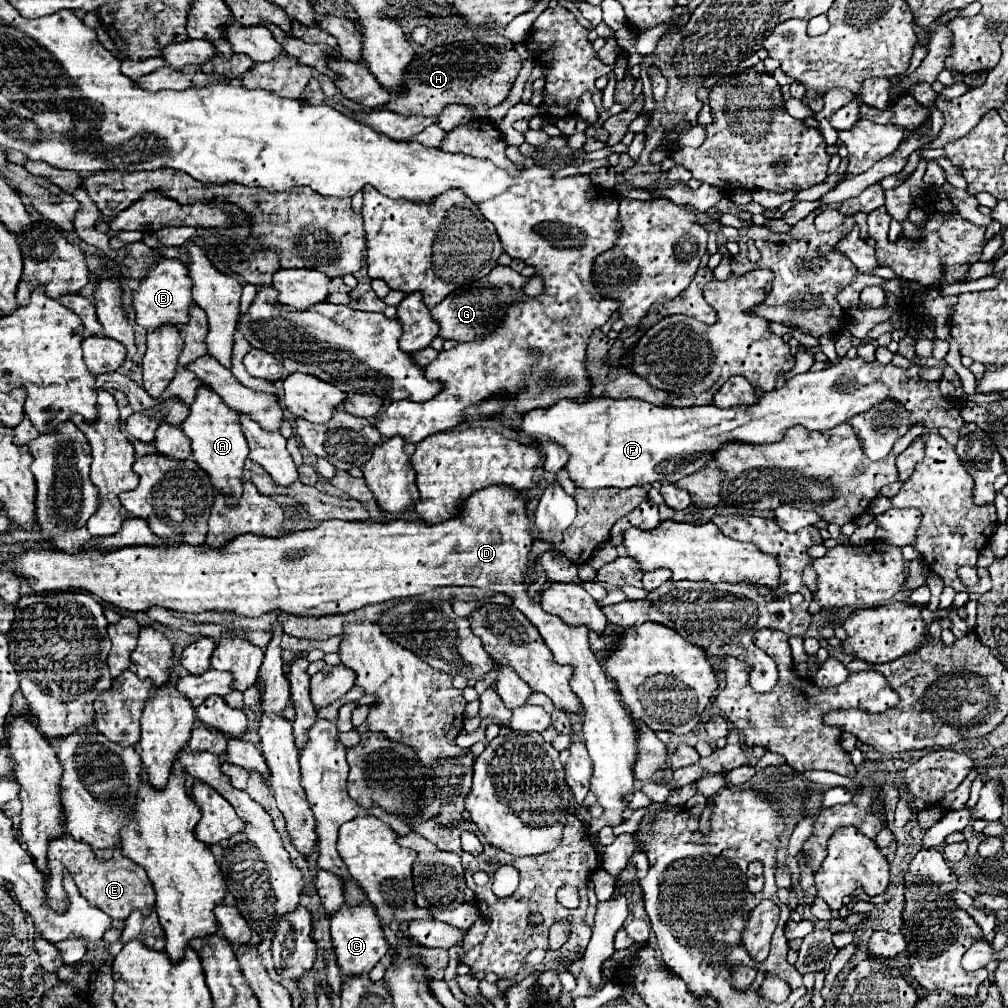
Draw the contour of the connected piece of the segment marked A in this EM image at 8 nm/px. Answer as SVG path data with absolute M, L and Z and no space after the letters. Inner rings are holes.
M200 385L194 403L190 405L190 415L180 427L192 441L194 461L210 475L214 487L226 495L242 495L242 467L248 457L248 443L242 433L240 413L230 409L208 385Z

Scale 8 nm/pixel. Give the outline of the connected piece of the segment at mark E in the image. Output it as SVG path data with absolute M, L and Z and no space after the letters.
M64 819L64 833L50 841L48 845L48 869L50 869L50 887L48 887L48 903L50 907L60 911L60 887L62 887L62 871L68 869L80 895L86 897L88 901L94 901L96 907L100 907L106 915L112 919L126 919L130 911L138 909L142 913L148 913L148 909L154 905L154 891L152 883L146 877L146 871L124 857L114 857L114 859L98 859L94 849L86 843L74 841L74 837L68 835L66 831L66 819Z

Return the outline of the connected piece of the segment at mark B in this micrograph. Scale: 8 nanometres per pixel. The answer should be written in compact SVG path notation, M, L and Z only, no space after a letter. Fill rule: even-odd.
M162 259L158 263L152 263L148 265L146 269L146 277L140 279L140 285L132 291L132 307L134 307L134 317L136 317L136 323L142 325L146 331L154 331L158 329L160 325L184 325L188 321L188 307L194 303L192 299L192 293L190 293L192 285L190 285L190 279L188 279L188 269L182 261L178 259Z

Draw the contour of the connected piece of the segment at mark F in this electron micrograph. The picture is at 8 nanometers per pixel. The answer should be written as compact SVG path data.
M860 357L856 359L840 359L832 363L832 367L822 371L808 371L802 375L792 377L786 381L782 389L774 389L770 393L764 393L756 405L752 407L732 407L732 409L720 409L716 405L704 405L704 407L668 407L668 405L652 405L640 399L610 399L610 397L596 397L590 401L570 401L562 399L552 407L546 409L532 409L530 413L522 415L522 423L518 429L512 429L512 433L520 439L538 441L538 437L552 439L554 443L562 445L570 453L570 461L566 463L564 471L568 471L570 479L576 487L584 489L598 489L598 487L632 487L632 485L646 485L646 483L676 483L678 479L702 469L712 453L728 441L742 441L742 443L774 443L778 441L786 429L794 425L802 425L810 431L826 431L834 425L844 423L846 419L868 411L872 405L884 401L886 397L892 397L900 401L912 415L910 423L924 423L928 429L938 427L950 427L960 429L966 421L960 415L962 401L960 399L948 399L942 397L938 391L938 381L924 381L920 379L920 367L912 365L908 371L894 367L892 363L880 365L864 363Z

